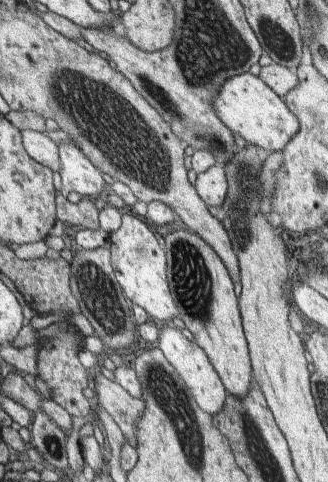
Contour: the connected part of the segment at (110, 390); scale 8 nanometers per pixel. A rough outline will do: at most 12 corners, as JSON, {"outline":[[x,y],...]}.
{"outline":[[93,372],[99,405],[134,447],[143,399]]}

